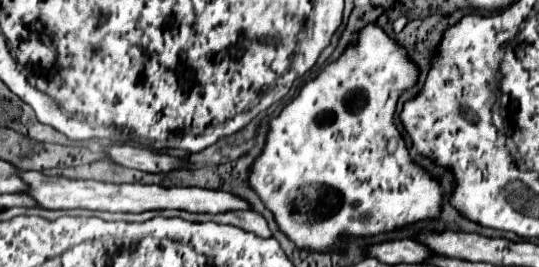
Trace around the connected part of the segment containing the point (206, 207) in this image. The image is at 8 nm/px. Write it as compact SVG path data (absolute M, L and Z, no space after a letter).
M24 171L20 177L30 185L28 195L32 195L40 207L44 209L96 209L96 211L122 211L122 213L142 213L154 209L184 209L190 213L222 213L222 211L238 211L252 209L248 201L238 195L228 195L224 191L200 189L200 187L160 187L160 185L142 185L142 183L100 183L100 181L72 181L66 177L48 177L38 171Z

